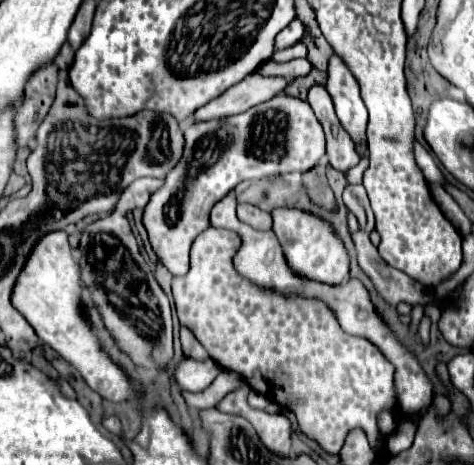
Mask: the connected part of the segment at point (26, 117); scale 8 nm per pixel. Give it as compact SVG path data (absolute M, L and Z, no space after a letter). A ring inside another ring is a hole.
M48 63L32 73L24 87L22 105L16 107L16 141L18 147L26 147L28 139L36 135L38 123L46 117L58 83L58 67L56 63Z

